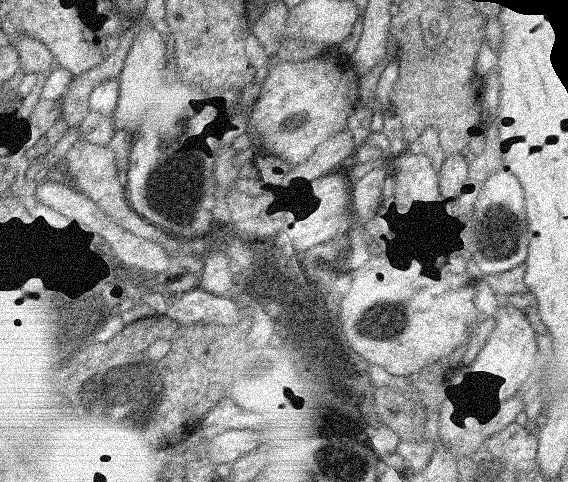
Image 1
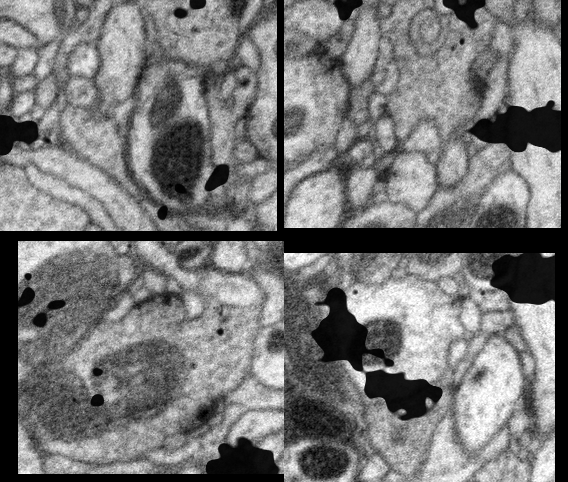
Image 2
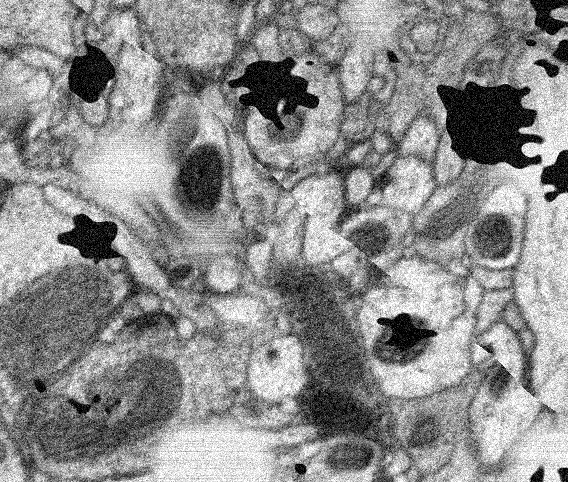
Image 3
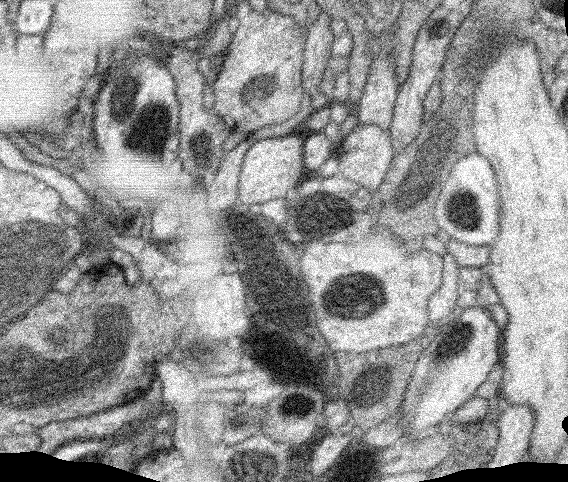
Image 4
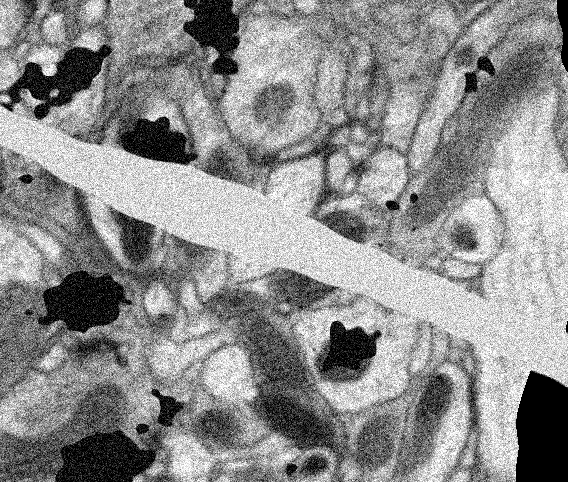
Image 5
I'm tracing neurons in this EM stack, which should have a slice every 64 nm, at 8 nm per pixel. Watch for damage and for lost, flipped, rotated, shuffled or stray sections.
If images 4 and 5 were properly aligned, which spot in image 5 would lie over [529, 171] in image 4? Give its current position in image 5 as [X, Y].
[529, 211]

